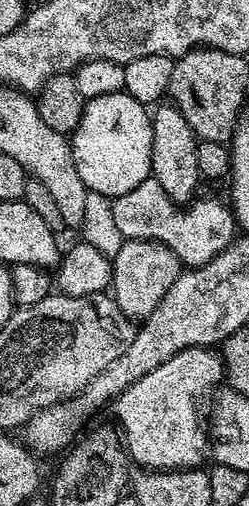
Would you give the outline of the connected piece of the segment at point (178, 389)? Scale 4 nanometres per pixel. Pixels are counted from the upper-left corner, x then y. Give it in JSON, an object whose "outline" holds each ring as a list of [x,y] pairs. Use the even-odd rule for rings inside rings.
{"outline":[[[191,347],[174,353],[146,377],[138,377],[114,400],[123,446],[137,468],[149,471],[196,469],[206,459],[210,436],[200,420],[200,402],[225,382],[224,360],[211,347]]]}

